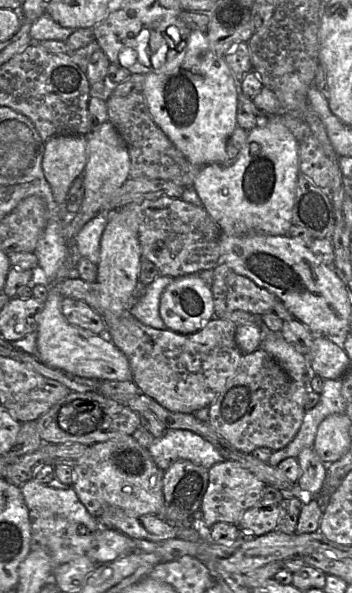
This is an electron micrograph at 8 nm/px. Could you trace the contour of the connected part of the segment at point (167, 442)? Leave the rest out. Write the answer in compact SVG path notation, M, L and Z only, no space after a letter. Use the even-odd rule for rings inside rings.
M169 429L160 438L155 438L149 452L155 464L167 470L177 460L189 460L209 469L225 458L205 438L185 429Z

